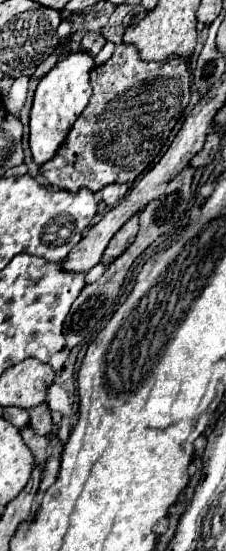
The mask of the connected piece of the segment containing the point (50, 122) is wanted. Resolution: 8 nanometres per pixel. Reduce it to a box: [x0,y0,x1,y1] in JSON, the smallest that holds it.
[30,51,94,165]

